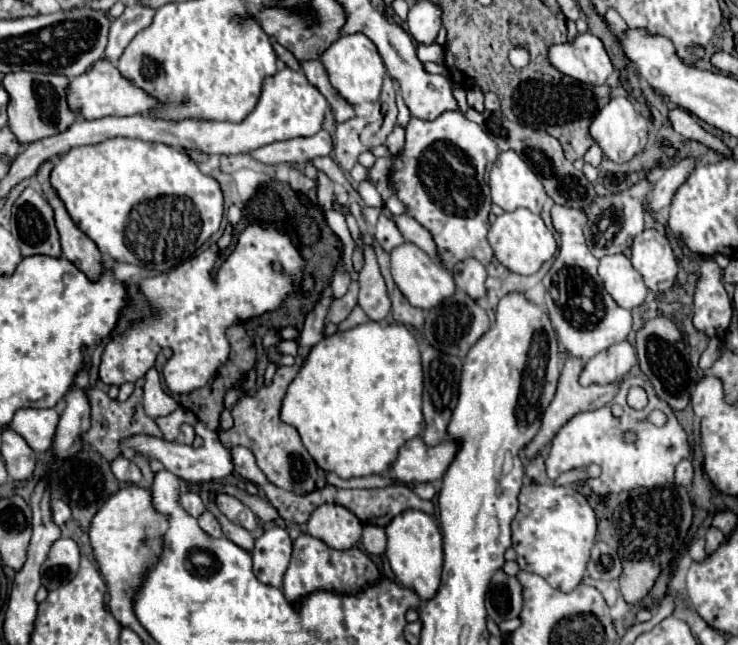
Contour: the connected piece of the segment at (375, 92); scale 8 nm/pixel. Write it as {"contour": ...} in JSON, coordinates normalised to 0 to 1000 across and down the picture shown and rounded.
{"contour":[[[489,50],[484,53],[467,53],[459,56],[438,84],[435,96],[446,115],[446,124],[451,136],[459,140],[459,146],[476,158],[476,161],[489,161],[489,158],[508,158],[516,146],[519,121],[522,121],[522,99],[508,74],[508,68]]]}

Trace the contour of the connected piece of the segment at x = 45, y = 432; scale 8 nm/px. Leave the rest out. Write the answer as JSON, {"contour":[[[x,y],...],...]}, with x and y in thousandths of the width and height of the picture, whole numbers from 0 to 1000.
{"contour":[[[28,633],[20,639],[12,664],[28,673],[47,701],[64,701],[72,691],[77,657],[80,657],[80,642],[72,633],[64,636]]]}

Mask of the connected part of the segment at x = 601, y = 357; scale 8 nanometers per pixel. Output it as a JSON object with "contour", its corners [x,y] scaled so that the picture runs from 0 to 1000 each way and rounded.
{"contour":[[[844,527],[822,543],[812,546],[806,555],[795,558],[795,567],[785,586],[793,595],[825,595],[841,589],[863,564],[860,536],[852,527]]]}

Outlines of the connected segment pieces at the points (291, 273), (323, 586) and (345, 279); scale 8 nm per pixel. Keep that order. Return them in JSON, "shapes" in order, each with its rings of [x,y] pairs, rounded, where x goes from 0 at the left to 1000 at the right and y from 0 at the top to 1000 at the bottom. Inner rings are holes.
{"shapes":[[[[351,347],[335,350],[321,372],[318,388],[310,394],[310,400],[297,412],[294,431],[289,431],[289,409],[294,400],[294,381],[286,378],[280,388],[271,389],[262,400],[245,406],[232,422],[214,425],[215,428],[202,429],[191,437],[191,453],[202,462],[207,471],[207,493],[191,499],[188,505],[180,505],[175,515],[167,521],[156,521],[140,543],[137,552],[137,567],[134,567],[134,586],[142,595],[169,595],[169,592],[183,592],[199,580],[202,571],[210,564],[210,552],[229,536],[234,543],[234,552],[229,555],[229,564],[221,574],[224,595],[234,611],[251,611],[275,602],[283,586],[291,583],[297,567],[308,558],[310,540],[308,540],[308,524],[305,512],[321,499],[332,499],[337,493],[354,490],[364,481],[375,481],[378,471],[389,462],[392,453],[402,447],[400,434],[411,440],[413,450],[424,447],[424,434],[411,425],[411,403],[402,391],[402,384],[394,378],[392,366],[378,360],[378,357],[362,357],[354,353]],[[370,406],[383,406],[383,422],[375,425],[370,419]]],[[[408,828],[397,840],[397,862],[386,887],[383,918],[392,933],[402,933],[427,915],[454,915],[462,921],[484,918],[489,909],[511,902],[511,896],[514,896],[514,881],[486,850],[454,853],[454,850],[446,850],[438,837],[424,834],[421,828]]],[[[454,425],[451,428],[451,456],[454,462],[462,462],[473,447],[473,425]]]]}

